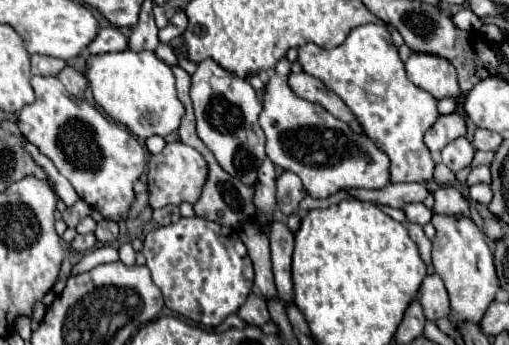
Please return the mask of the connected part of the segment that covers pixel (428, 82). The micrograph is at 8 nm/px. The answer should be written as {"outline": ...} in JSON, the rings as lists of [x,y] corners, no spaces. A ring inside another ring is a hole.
{"outline":[[[410,53],[406,61],[406,73],[414,85],[420,85],[436,99],[460,95],[456,69],[444,57],[430,53]]]}

